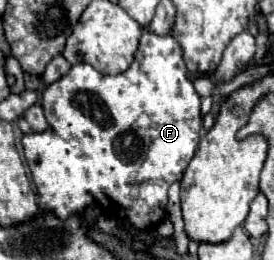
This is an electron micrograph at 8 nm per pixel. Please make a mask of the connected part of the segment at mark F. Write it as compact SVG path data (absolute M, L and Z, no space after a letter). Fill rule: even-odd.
M143 32L141 42L139 42L139 50L135 54L133 64L117 76L103 76L101 72L97 72L91 65L79 63L73 65L67 75L57 82L53 82L51 86L47 86L43 92L43 110L45 118L49 122L49 130L45 130L41 136L23 136L23 148L25 148L25 158L33 176L33 182L37 184L37 192L39 192L39 208L43 212L53 210L57 214L57 218L65 220L69 218L69 214L73 212L83 212L87 204L91 204L93 200L105 204L107 200L107 208L111 208L115 214L125 214L131 224L135 228L147 228L151 224L157 224L165 218L165 206L167 206L167 190L173 182L181 180L189 160L193 158L195 150L197 150L197 140L199 140L199 130L201 130L201 108L199 108L201 100L193 88L193 82L187 78L187 68L185 68L185 60L183 60L183 52L181 52L181 44L177 44L177 40L173 36L157 36L151 32Z

